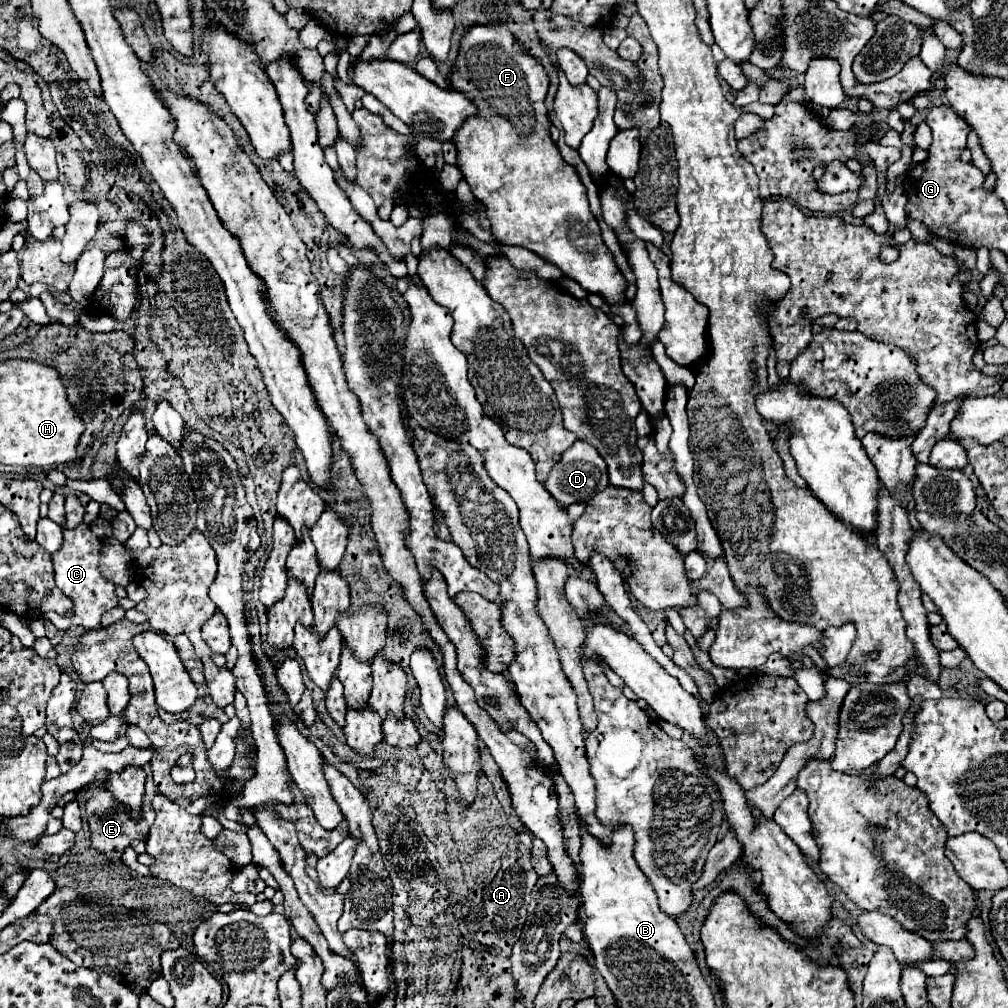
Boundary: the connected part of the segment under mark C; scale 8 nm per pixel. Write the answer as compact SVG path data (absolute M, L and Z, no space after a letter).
M78 524L76 528L64 528L64 544L58 552L52 554L54 564L55 584L66 596L72 600L72 610L60 615L56 612L48 612L44 619L56 624L56 628L66 630L70 626L84 626L86 630L94 630L100 626L100 618L104 612L112 610L118 606L118 596L114 592L114 584L106 580L100 574L100 550L102 550L102 540L92 534L88 524Z

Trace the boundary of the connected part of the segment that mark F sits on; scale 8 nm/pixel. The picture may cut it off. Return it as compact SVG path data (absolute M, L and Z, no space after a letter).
M472 26L460 42L458 58L450 72L450 84L468 96L478 112L464 120L456 130L452 144L458 150L456 166L464 174L464 180L472 188L472 194L486 206L486 214L492 222L492 234L500 244L522 246L536 252L540 258L556 264L568 278L576 280L584 290L600 294L608 304L622 304L626 280L616 268L614 258L600 236L600 226L590 212L586 188L580 182L576 170L566 164L550 138L550 120L544 106L544 98L550 86L544 66L524 52L510 30L498 30L490 26Z

